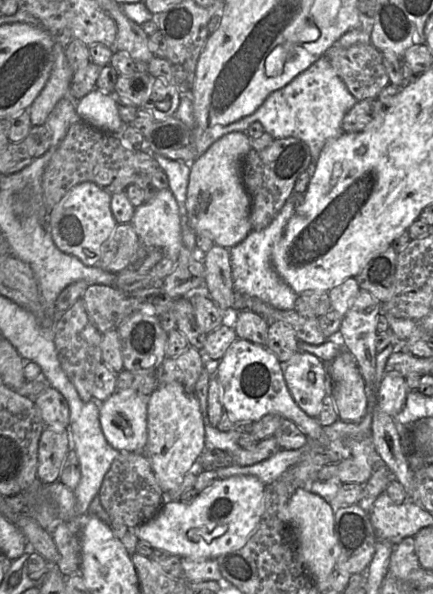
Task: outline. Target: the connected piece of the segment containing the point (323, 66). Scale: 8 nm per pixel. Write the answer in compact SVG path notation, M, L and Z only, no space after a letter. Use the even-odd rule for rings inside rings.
M322 56L286 86L272 92L255 112L238 121L209 128L197 126L190 94L181 95L175 116L192 129L196 157L204 154L215 141L225 134L234 131L246 132L250 124L255 121L259 121L265 131L274 139L298 138L307 144L311 153L312 160L306 169L311 179L322 149L328 141L344 133L342 129L343 118L356 103L356 98L337 75L330 61L325 56Z

